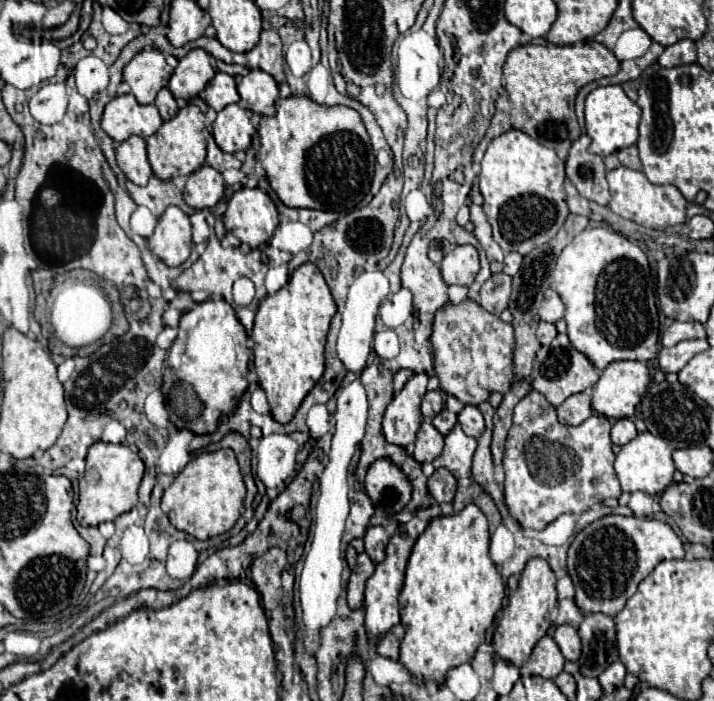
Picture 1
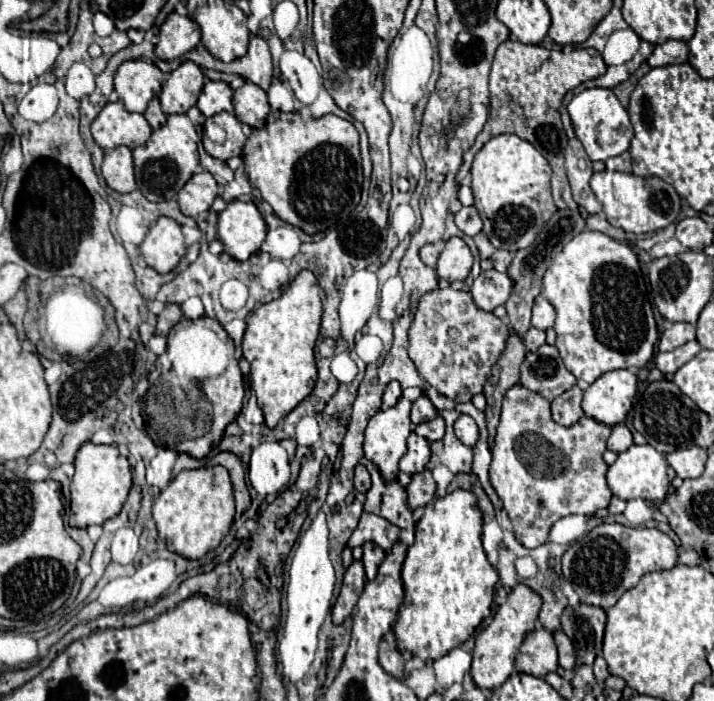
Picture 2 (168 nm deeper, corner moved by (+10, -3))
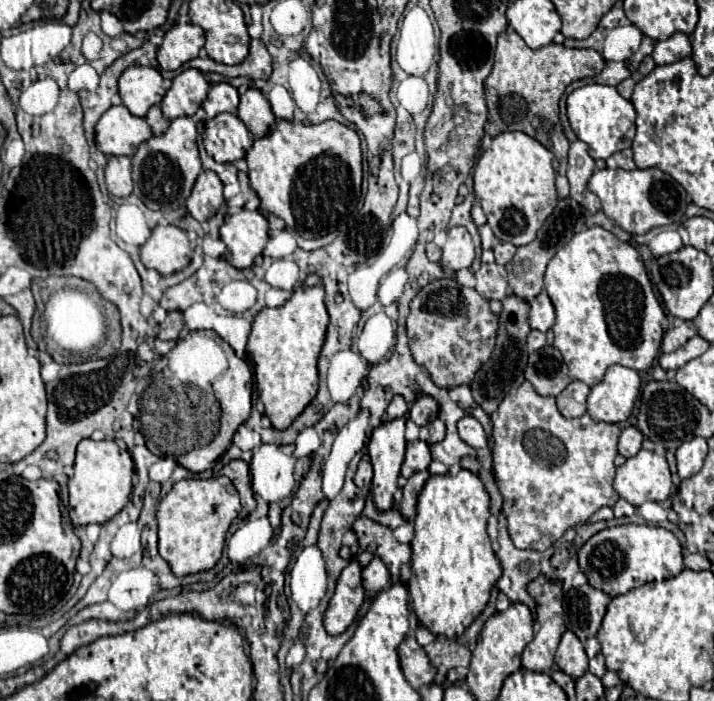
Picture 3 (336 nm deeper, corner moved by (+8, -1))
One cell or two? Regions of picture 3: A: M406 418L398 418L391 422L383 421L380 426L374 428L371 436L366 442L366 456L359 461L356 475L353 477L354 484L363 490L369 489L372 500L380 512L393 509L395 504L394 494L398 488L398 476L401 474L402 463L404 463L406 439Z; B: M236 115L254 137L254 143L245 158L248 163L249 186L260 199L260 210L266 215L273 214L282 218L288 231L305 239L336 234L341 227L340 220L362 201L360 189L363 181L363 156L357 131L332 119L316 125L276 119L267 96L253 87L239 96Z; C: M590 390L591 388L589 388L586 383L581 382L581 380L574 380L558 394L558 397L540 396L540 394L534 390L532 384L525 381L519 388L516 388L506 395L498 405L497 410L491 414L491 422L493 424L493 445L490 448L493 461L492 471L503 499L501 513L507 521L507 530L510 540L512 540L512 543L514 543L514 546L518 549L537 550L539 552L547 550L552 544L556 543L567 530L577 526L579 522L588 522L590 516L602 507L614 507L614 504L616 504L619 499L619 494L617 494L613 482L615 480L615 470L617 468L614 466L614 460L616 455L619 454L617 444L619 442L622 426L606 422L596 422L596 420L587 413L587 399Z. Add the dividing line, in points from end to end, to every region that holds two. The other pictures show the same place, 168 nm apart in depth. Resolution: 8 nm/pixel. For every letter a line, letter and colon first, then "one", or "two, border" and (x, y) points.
A: two, border (366, 456), (372, 466), (369, 489)
B: two, border (276, 119), (266, 135), (254, 138)
C: two, border (556, 397), (557, 409), (565, 417), (576, 417), (586, 413)

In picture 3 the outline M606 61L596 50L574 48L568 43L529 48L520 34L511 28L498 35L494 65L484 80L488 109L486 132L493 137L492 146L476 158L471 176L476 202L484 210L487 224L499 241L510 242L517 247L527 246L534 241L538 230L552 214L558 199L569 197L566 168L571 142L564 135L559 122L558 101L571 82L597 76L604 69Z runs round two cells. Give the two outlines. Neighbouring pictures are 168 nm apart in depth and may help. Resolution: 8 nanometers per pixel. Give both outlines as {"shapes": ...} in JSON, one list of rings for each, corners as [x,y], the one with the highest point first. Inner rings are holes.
{"shapes":[[[[511,28],[498,35],[494,65],[484,80],[484,97],[488,109],[486,132],[491,137],[503,132],[524,132],[550,150],[554,156],[553,167],[559,199],[569,197],[566,168],[571,142],[564,135],[559,122],[558,101],[571,82],[597,76],[604,69],[606,61],[596,50],[574,48],[568,43],[529,48],[520,34]]],[[[520,131],[498,134],[493,137],[491,144],[488,150],[481,152],[481,155],[476,158],[475,165],[472,166],[471,176],[476,202],[484,210],[487,224],[499,241],[510,242],[517,247],[527,246],[534,241],[538,230],[558,203],[559,196],[557,196],[553,167],[554,156],[538,140]]]]}

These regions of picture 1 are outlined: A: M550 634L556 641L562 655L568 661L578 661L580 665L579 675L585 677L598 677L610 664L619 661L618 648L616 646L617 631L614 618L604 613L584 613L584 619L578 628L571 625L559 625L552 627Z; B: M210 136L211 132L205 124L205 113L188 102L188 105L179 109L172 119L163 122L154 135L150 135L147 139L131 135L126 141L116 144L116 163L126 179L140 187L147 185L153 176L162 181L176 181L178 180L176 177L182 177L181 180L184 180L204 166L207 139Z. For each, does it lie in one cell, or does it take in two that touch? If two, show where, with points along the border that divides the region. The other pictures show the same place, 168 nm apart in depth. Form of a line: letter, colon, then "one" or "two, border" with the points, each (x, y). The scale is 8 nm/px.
A: two, border (577, 628), (577, 634), (581, 643), (578, 661)
B: two, border (145, 139), (147, 161), (153, 175)

